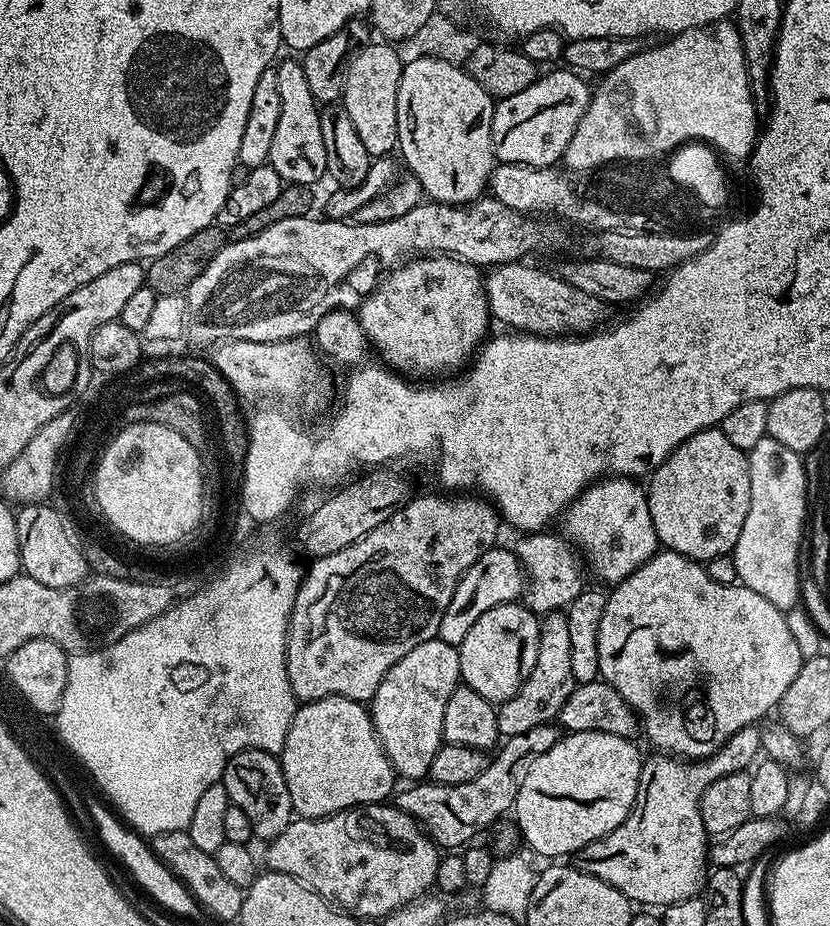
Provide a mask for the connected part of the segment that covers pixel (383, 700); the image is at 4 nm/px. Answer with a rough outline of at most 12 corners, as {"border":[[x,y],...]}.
{"border":[[439,638],[372,695],[397,777],[420,782],[444,743],[459,647]]}

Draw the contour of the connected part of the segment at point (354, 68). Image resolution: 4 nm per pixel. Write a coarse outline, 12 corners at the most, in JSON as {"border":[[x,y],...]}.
{"border":[[368,44],[348,61],[342,103],[369,157],[398,138],[402,56]]}

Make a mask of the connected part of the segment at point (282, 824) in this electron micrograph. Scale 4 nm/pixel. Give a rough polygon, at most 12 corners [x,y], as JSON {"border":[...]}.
{"border":[[247,748],[224,768],[230,803],[257,841],[294,819],[273,753]]}

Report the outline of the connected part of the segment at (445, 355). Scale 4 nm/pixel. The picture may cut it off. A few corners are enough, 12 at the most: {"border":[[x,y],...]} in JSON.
{"border":[[433,254],[358,319],[405,378],[459,373],[489,335],[484,276]]}

